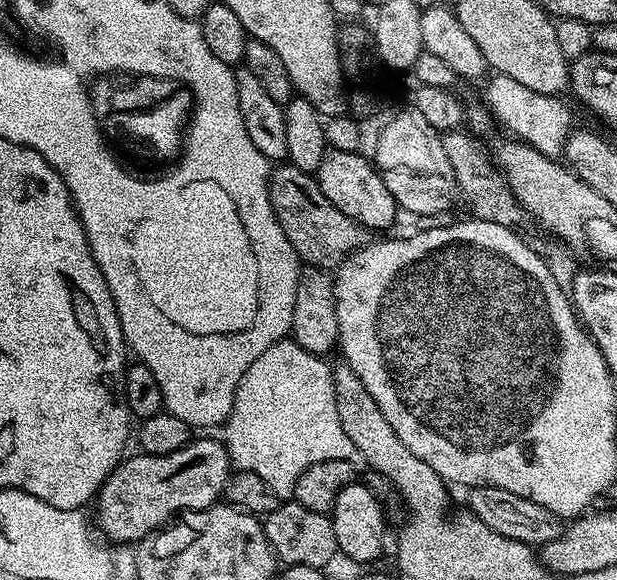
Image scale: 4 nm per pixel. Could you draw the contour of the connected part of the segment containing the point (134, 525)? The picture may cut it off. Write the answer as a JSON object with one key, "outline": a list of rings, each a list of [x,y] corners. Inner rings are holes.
{"outline":[[[193,437],[178,452],[170,452],[166,456],[154,456],[143,452],[136,452],[136,455],[125,457],[120,465],[120,532],[116,535],[117,543],[129,542],[135,544],[147,534],[161,529],[173,518],[184,513],[185,510],[205,510],[217,505],[225,493],[225,486],[228,483],[234,467],[228,459],[228,450],[224,447],[223,441],[212,438]]]}

